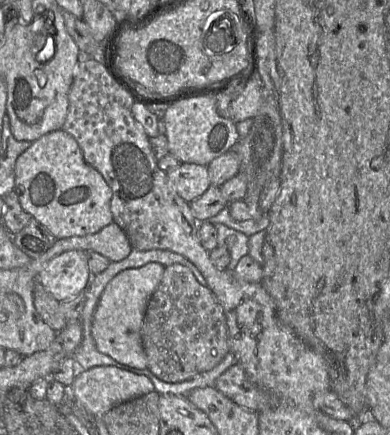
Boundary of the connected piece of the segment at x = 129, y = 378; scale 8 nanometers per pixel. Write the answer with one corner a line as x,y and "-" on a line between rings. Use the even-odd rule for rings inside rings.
97,366
80,370
70,387
67,387
75,404
93,416
103,416
113,407
155,391
150,379
114,366

